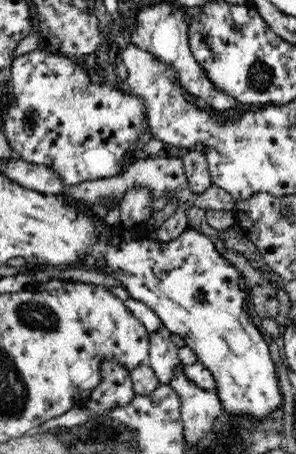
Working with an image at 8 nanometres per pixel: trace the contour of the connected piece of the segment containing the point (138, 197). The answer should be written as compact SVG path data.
M133 188L120 202L120 223L123 227L133 227L146 222L151 214L152 200L149 190Z

